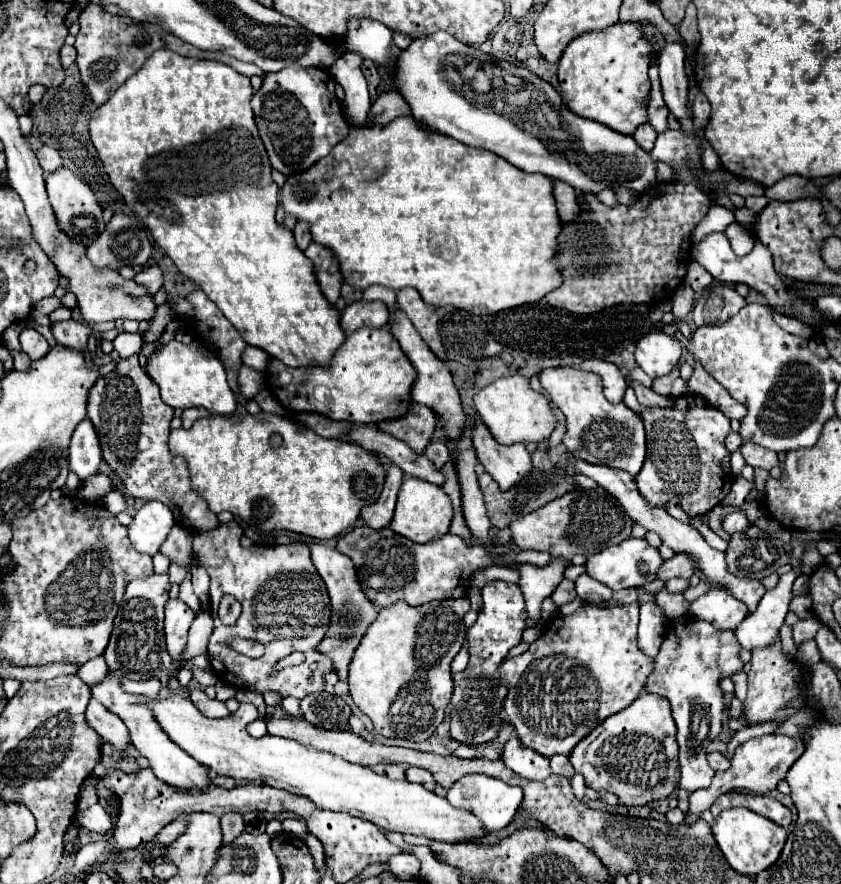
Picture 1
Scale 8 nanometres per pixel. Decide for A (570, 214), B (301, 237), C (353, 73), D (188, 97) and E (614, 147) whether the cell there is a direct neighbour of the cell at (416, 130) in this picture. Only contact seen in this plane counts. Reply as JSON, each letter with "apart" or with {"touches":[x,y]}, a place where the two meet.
{"A":{"touches":[555,203]},"B":{"touches":[309,227]},"C":{"touches":[357,125]},"D":{"touches":[279,197]},"E":{"touches":[492,152]}}

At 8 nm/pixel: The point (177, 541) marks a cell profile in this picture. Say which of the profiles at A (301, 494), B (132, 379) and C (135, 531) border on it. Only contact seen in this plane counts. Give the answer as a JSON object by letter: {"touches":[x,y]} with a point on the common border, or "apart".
{"A":"apart","B":{"touches":[184,527]},"C":{"touches":[165,538]}}

